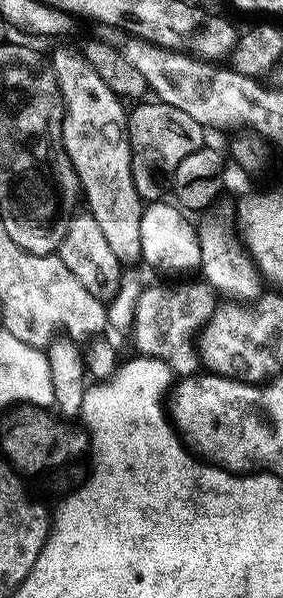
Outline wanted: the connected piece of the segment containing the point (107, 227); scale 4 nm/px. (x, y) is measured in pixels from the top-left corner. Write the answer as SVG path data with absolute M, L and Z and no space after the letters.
M73 47L55 48L51 66L65 102L63 145L81 182L84 202L85 199L89 202L88 214L99 221L99 229L103 229L103 237L107 237L107 245L111 245L117 259L136 260L141 256L139 225L143 201L131 177L126 104L99 77L78 48L77 51Z

